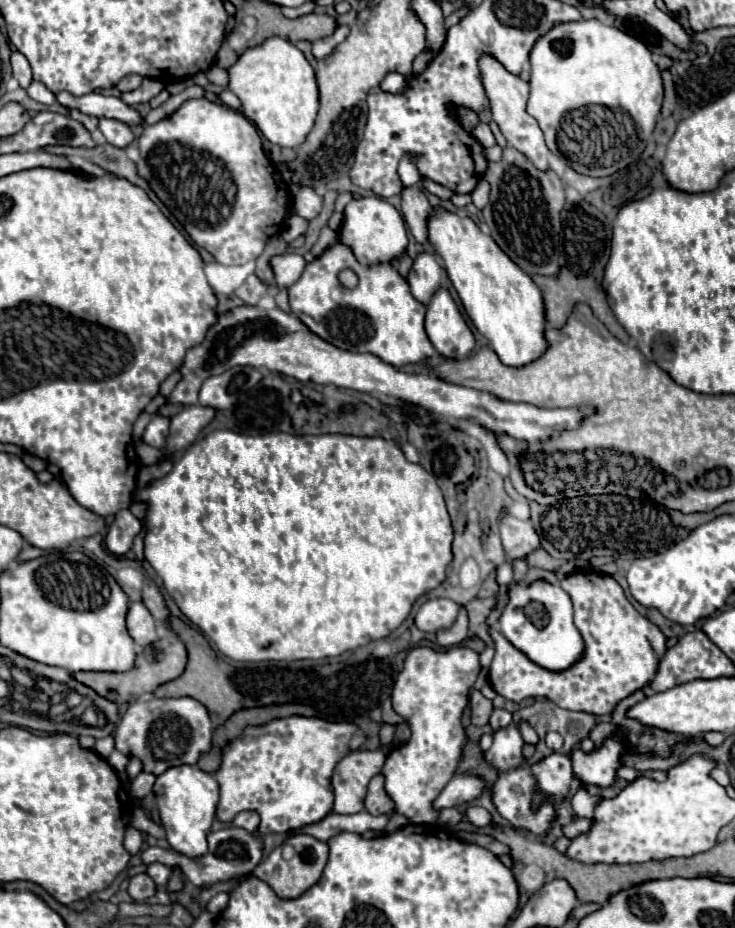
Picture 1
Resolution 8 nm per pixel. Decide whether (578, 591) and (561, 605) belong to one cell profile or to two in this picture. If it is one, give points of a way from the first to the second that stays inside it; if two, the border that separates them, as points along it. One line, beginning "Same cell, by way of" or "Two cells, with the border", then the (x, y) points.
Two cells, with the border (583, 656), (585, 642), (574, 622), (574, 607), (571, 598), (561, 586), (558, 586)

